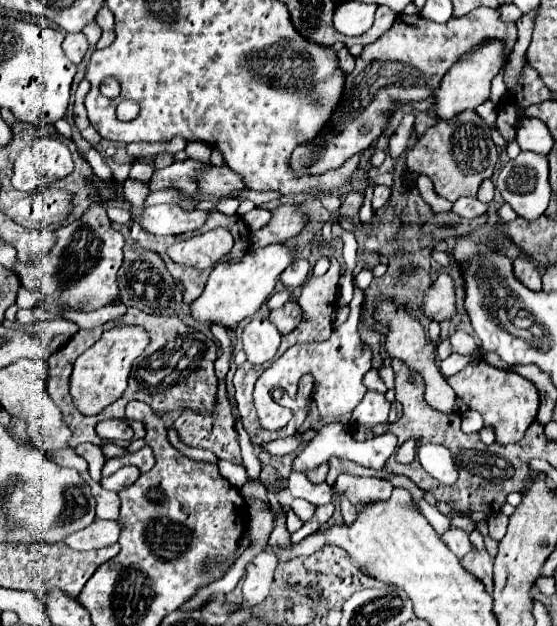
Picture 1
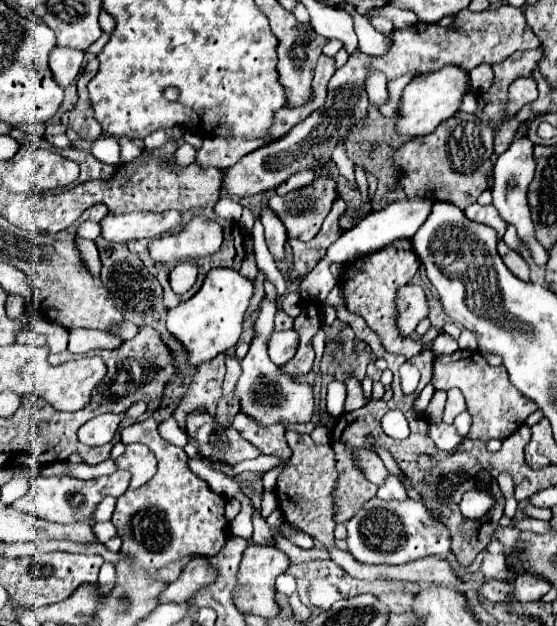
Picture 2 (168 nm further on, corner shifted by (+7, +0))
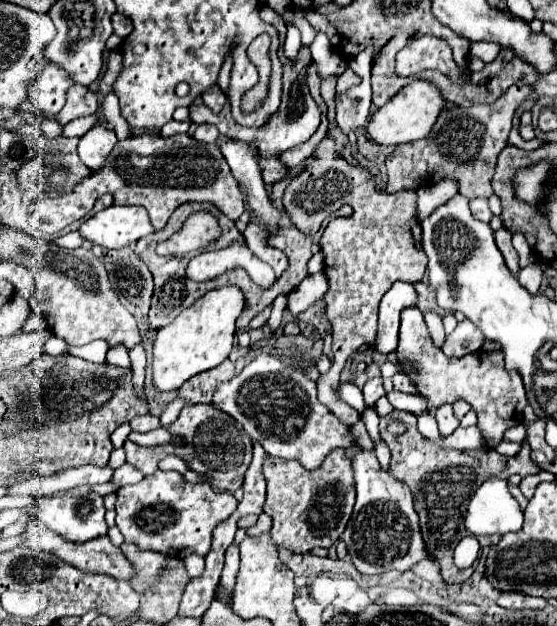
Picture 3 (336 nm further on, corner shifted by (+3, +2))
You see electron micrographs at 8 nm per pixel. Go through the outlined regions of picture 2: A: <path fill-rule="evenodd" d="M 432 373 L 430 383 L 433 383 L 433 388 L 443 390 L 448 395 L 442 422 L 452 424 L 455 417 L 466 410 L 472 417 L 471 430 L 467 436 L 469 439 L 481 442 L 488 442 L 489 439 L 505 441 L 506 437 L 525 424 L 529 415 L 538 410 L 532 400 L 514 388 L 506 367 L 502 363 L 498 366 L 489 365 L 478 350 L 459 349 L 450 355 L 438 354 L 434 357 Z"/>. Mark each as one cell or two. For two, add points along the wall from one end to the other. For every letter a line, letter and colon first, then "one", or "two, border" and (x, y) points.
A: two, border (446, 392), (450, 388), (456, 387), (463, 395), (466, 410)

